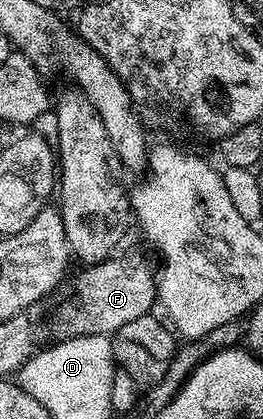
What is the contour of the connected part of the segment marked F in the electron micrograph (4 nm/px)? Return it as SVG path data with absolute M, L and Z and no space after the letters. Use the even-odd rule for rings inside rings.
M131 251L122 258L114 255L100 263L88 266L77 279L75 301L65 301L58 307L53 321L53 336L66 341L78 336L112 336L122 325L150 314L158 298L158 284L150 263L137 252Z

